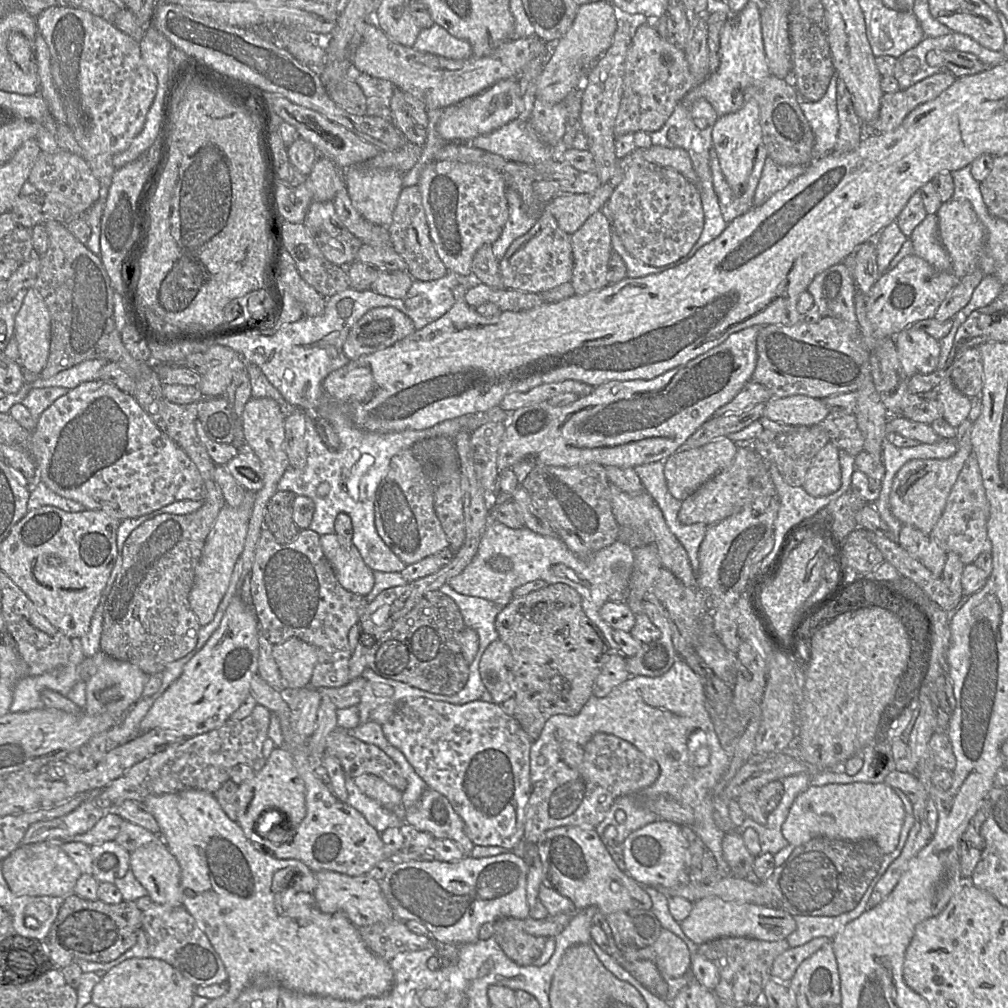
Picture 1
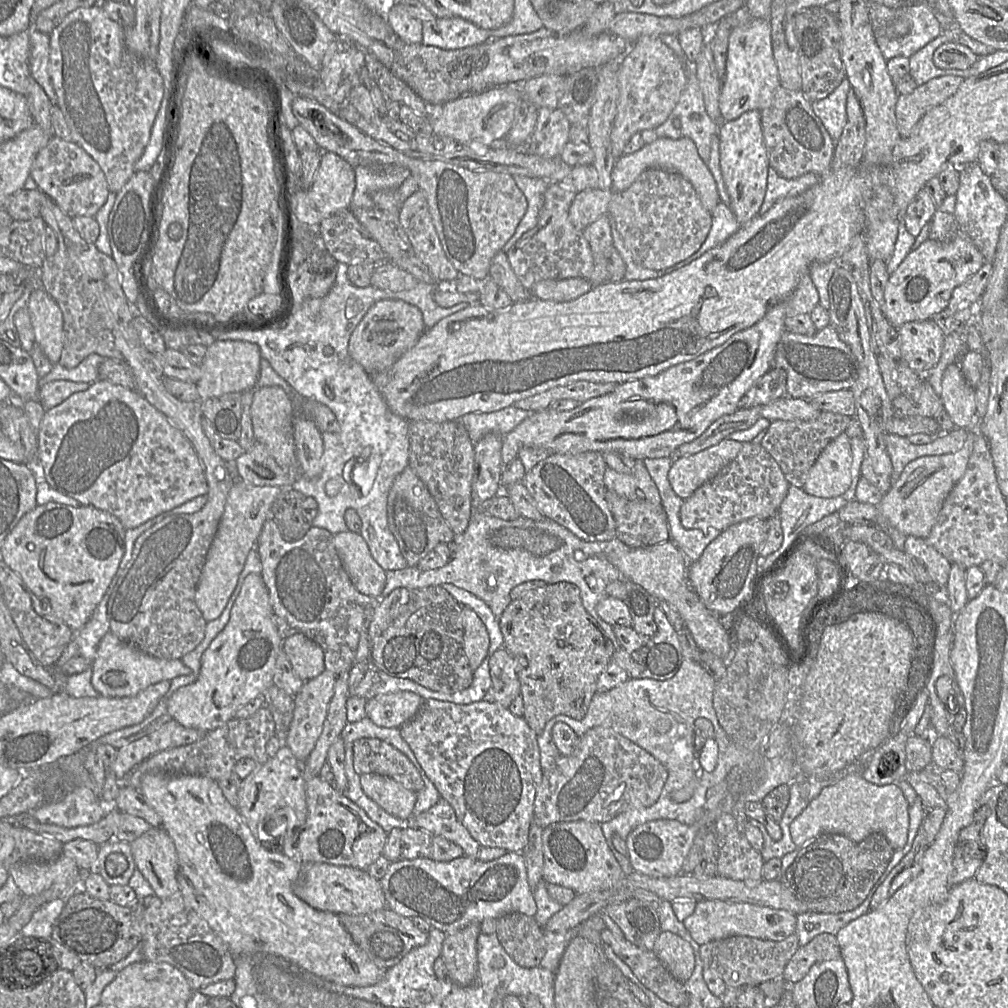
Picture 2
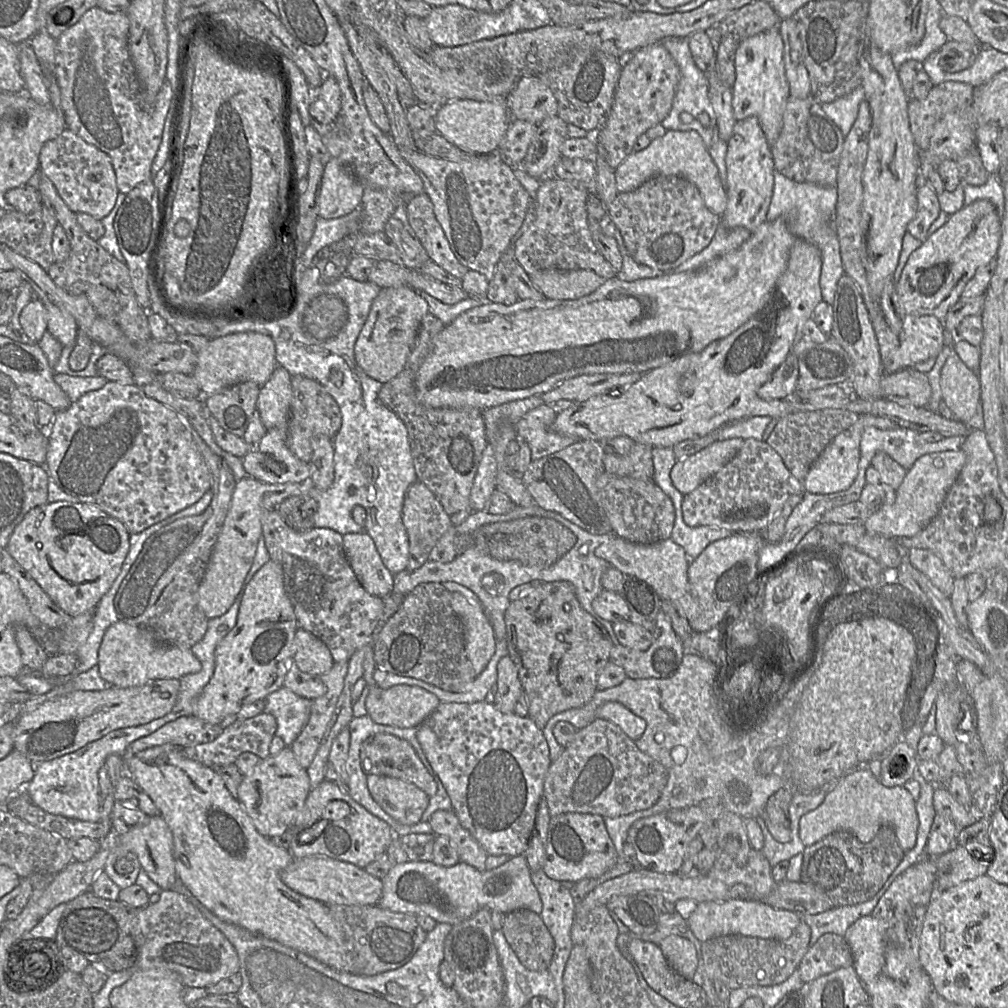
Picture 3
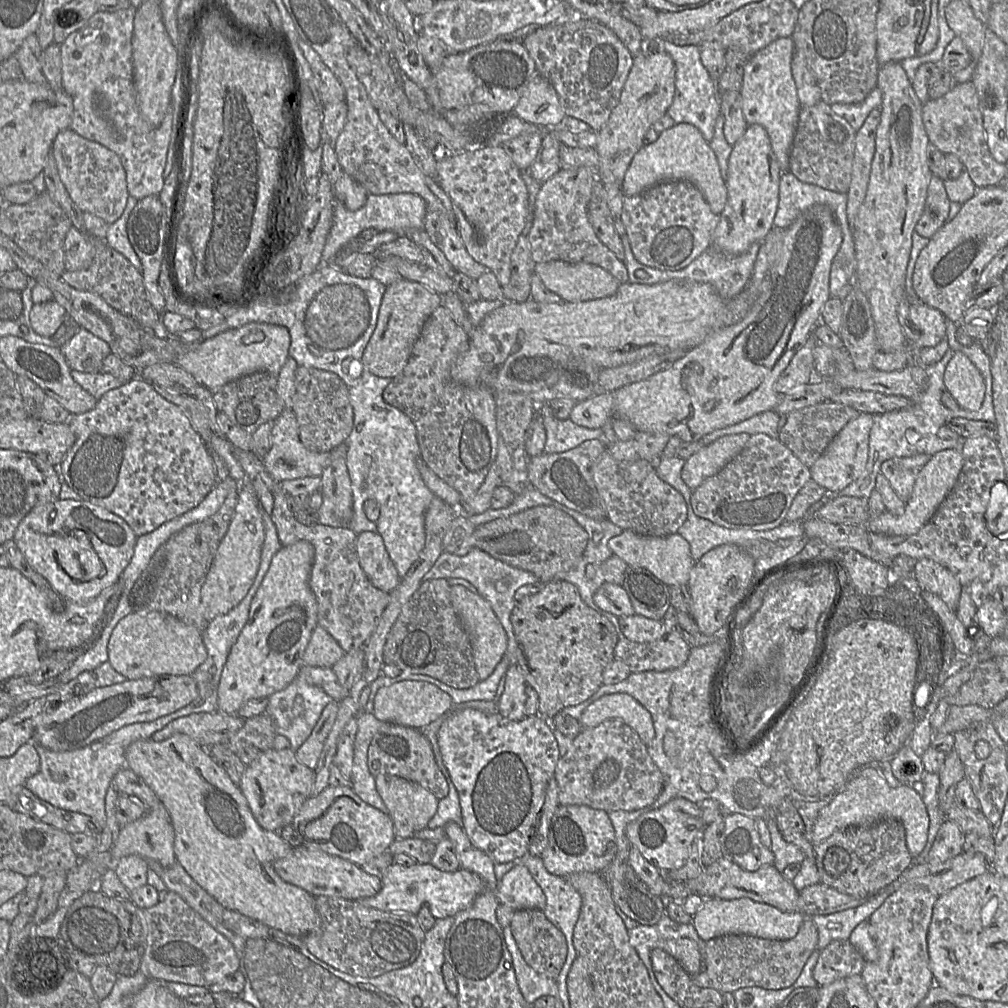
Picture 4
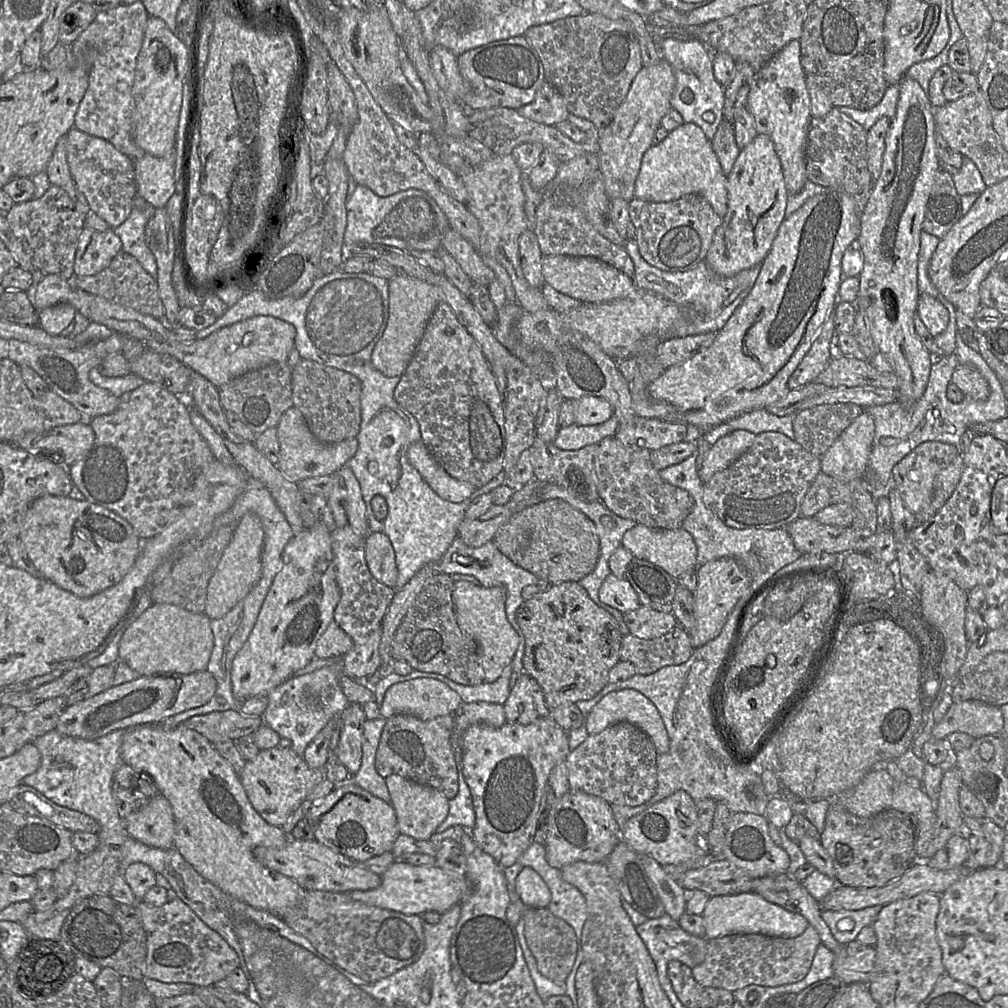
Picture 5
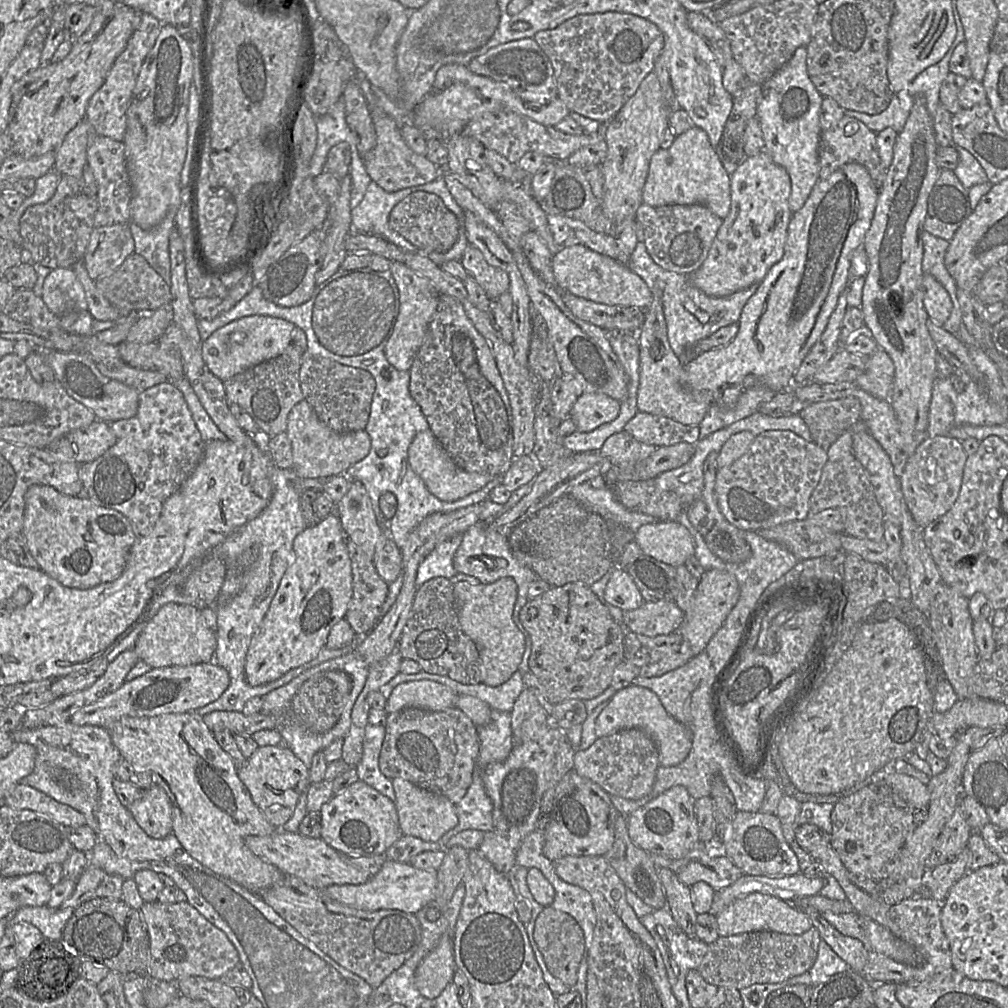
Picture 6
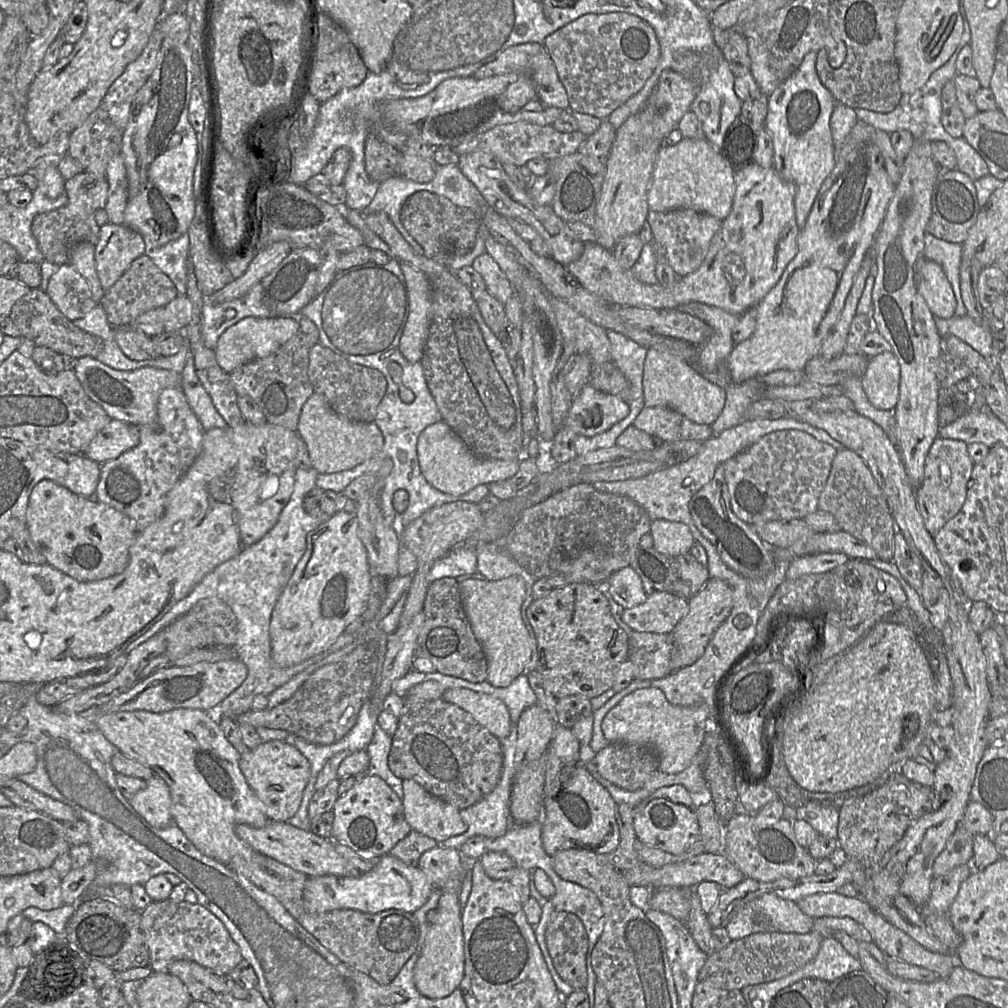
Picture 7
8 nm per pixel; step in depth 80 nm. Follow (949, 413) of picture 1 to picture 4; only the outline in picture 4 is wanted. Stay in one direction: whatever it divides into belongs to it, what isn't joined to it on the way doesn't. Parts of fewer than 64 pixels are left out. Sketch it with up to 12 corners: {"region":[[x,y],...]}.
{"region":[[954,351],[945,390],[959,407],[977,411],[986,395],[979,370]]}

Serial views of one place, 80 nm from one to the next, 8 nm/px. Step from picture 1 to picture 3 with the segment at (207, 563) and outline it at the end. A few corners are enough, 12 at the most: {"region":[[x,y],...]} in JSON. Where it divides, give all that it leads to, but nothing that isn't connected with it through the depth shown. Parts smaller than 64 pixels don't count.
{"region":[[236,481],[198,588],[207,619],[244,590],[265,514],[300,483]]}

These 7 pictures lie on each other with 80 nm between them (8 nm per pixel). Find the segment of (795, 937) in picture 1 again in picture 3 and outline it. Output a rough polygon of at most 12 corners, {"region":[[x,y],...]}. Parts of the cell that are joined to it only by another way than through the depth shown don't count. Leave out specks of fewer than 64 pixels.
{"region":[[891,883],[867,901],[801,916],[811,928],[810,946],[823,934],[845,935],[870,915]]}

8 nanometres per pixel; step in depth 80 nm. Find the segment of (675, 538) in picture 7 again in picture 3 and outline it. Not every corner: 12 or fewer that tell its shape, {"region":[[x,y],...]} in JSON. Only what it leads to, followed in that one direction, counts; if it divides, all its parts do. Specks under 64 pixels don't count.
{"region":[[621,537],[595,555],[679,604],[693,631],[710,625],[692,594],[689,558],[671,538]]}

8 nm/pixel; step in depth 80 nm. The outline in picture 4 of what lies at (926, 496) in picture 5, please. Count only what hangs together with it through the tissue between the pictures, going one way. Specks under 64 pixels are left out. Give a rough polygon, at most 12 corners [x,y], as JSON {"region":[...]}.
{"region":[[929,454],[892,458],[881,474],[906,503]]}

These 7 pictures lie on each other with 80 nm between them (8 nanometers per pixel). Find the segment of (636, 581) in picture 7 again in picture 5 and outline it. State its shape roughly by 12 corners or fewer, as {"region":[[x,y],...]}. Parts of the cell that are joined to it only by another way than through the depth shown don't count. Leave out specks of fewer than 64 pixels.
{"region":[[610,573],[599,599],[623,614],[638,609],[638,596],[625,578]]}

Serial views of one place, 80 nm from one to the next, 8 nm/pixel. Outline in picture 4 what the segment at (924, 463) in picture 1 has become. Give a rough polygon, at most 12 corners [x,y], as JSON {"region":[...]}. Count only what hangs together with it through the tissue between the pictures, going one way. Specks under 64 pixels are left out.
{"region":[[941,450],[917,475],[905,511],[870,517],[867,531],[916,534],[954,487],[961,451]]}

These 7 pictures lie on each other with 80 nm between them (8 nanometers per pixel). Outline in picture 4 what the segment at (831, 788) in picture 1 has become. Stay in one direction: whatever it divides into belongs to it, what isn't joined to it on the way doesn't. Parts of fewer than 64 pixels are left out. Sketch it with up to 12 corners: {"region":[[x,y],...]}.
{"region":[[863,767],[820,811],[810,841],[885,818],[905,829],[913,857],[929,816],[911,786]]}

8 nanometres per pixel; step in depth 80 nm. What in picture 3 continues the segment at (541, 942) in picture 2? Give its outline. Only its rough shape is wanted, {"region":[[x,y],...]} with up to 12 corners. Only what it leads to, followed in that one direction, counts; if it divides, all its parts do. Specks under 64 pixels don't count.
{"region":[[508,912],[501,931],[527,969],[549,969],[555,943],[540,914]]}

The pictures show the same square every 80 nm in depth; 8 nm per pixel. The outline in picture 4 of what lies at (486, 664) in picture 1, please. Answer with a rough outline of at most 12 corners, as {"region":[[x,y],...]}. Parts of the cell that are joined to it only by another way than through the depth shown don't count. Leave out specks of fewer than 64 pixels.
{"region":[[510,665],[497,706],[512,721],[526,717],[527,683]]}

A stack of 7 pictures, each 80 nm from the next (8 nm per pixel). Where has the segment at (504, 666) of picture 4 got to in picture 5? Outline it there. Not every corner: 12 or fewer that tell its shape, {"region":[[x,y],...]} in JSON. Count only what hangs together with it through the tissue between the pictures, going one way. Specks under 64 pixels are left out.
{"region":[[509,666],[496,681],[461,685],[437,673],[464,703],[504,705],[519,674]]}

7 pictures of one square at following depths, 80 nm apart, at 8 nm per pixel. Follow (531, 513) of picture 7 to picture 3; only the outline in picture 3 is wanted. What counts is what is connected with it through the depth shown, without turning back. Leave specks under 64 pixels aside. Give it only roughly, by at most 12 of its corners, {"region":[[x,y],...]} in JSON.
{"region":[[537,516],[486,524],[472,544],[494,559],[547,568],[573,532]]}

